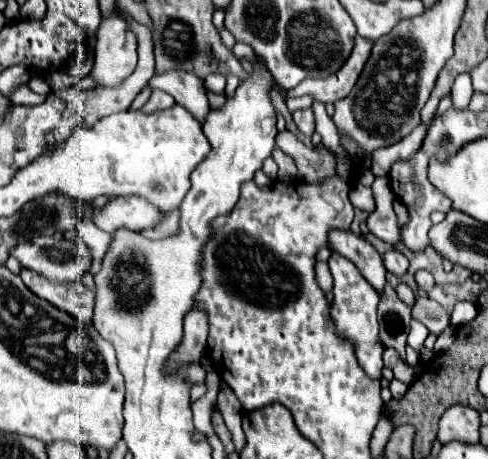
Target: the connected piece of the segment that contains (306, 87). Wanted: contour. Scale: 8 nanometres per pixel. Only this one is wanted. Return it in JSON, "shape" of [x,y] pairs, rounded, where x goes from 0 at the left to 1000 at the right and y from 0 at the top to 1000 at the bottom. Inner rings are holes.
{"shape":[[[730,78],[725,87],[725,109],[717,118],[717,126],[709,131],[709,139],[680,166],[648,174],[648,170],[627,170],[619,174],[619,183],[611,183],[607,192],[598,192],[586,214],[602,214],[602,209],[639,209],[652,222],[689,222],[705,209],[713,209],[713,200],[725,192],[750,131],[758,126],[766,96],[758,96],[758,87]]]}

